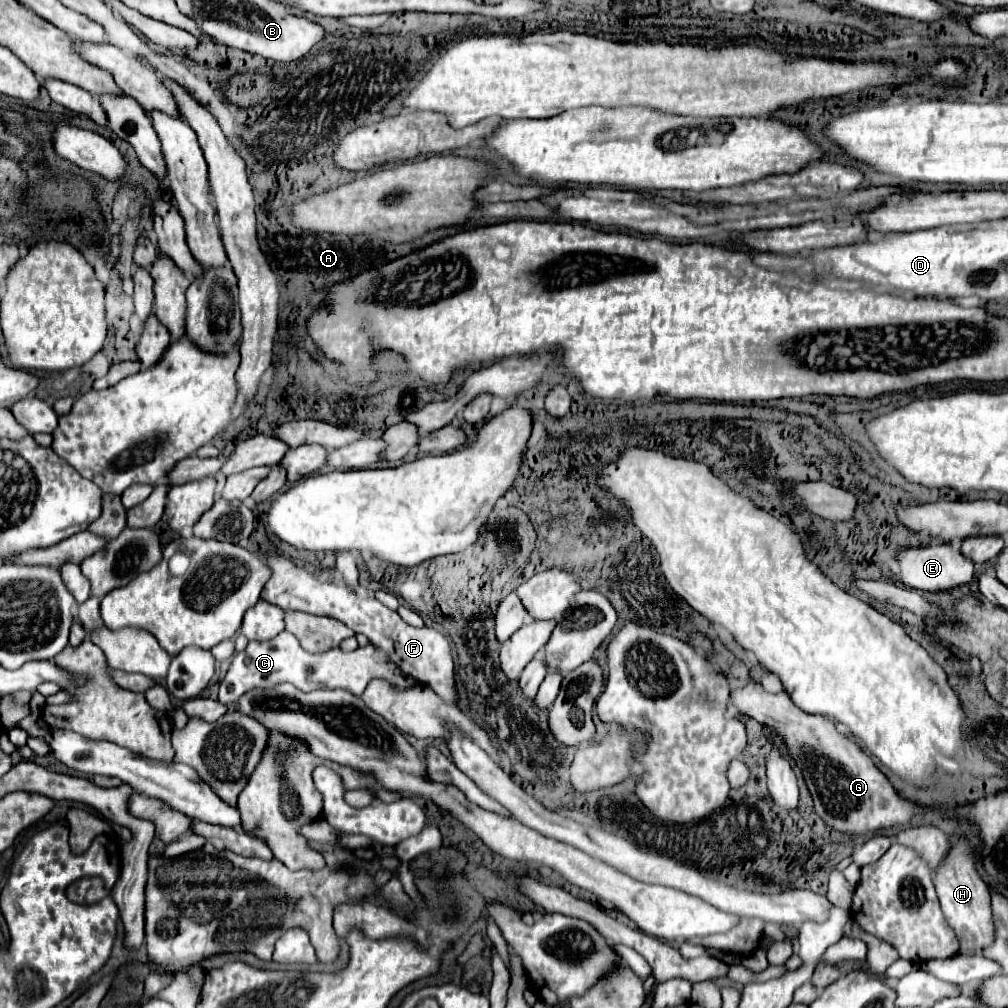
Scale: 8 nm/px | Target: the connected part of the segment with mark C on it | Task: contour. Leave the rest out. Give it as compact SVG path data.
M283 630L271 640L265 642L249 642L247 648L239 654L235 654L225 678L221 680L219 686L219 702L221 704L235 704L235 700L243 694L249 692L251 688L271 688L271 684L279 682L291 682L293 686L301 688L303 692L311 690L349 690L355 696L361 696L361 692L367 688L367 684L375 678L387 680L393 688L405 690L413 688L419 682L413 676L407 676L399 670L399 666L391 664L381 648L375 644L367 644L365 648L357 648L353 652L343 652L341 648L331 648L331 652L325 652L323 656L309 654L303 650L299 640Z

